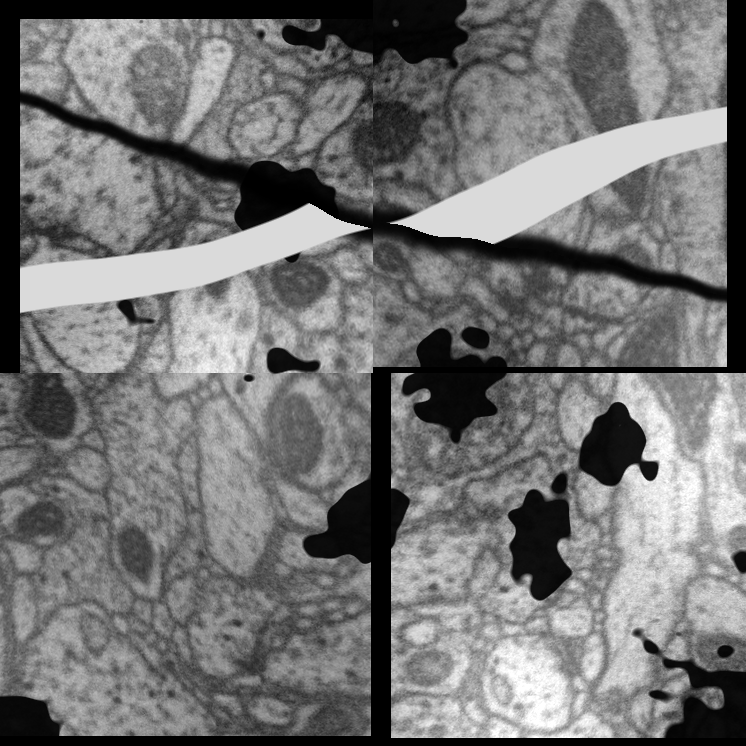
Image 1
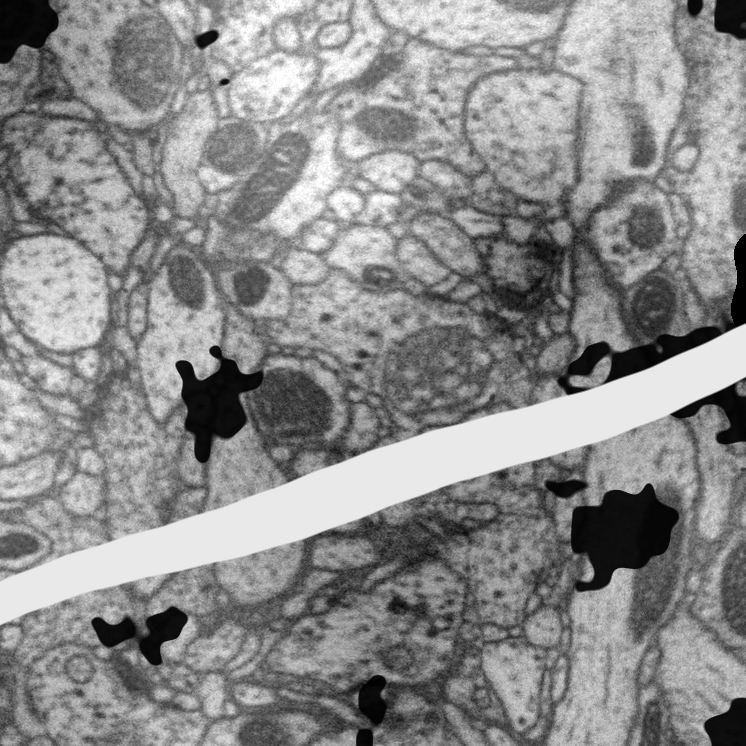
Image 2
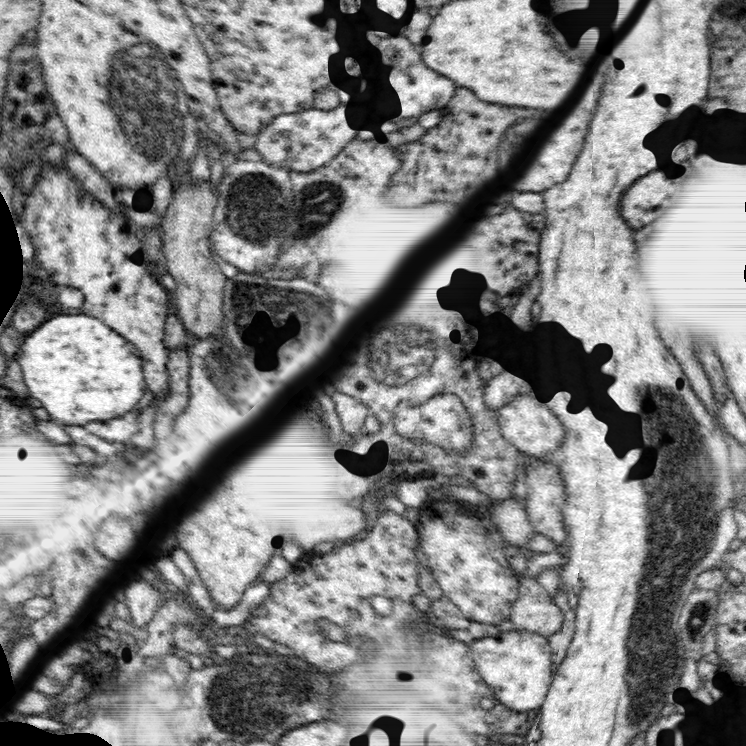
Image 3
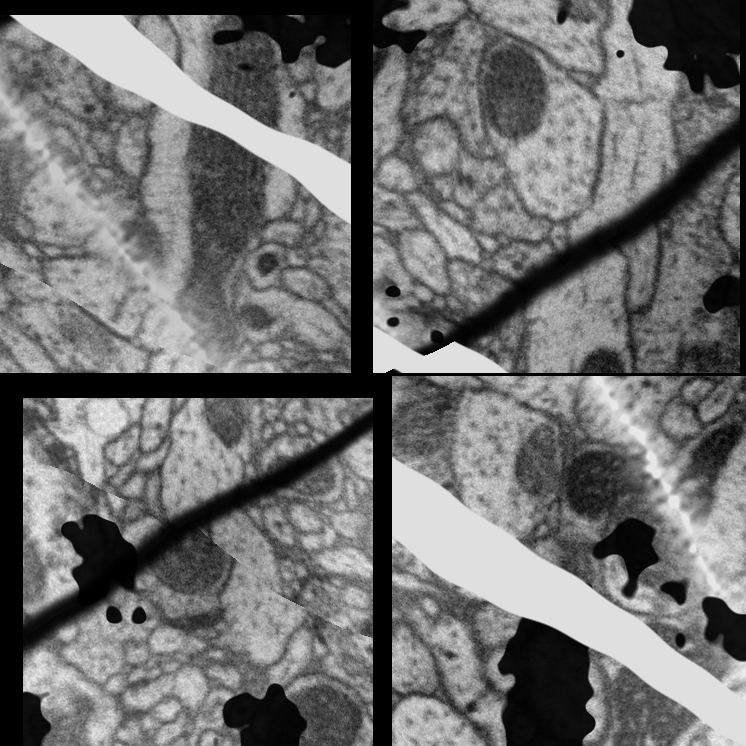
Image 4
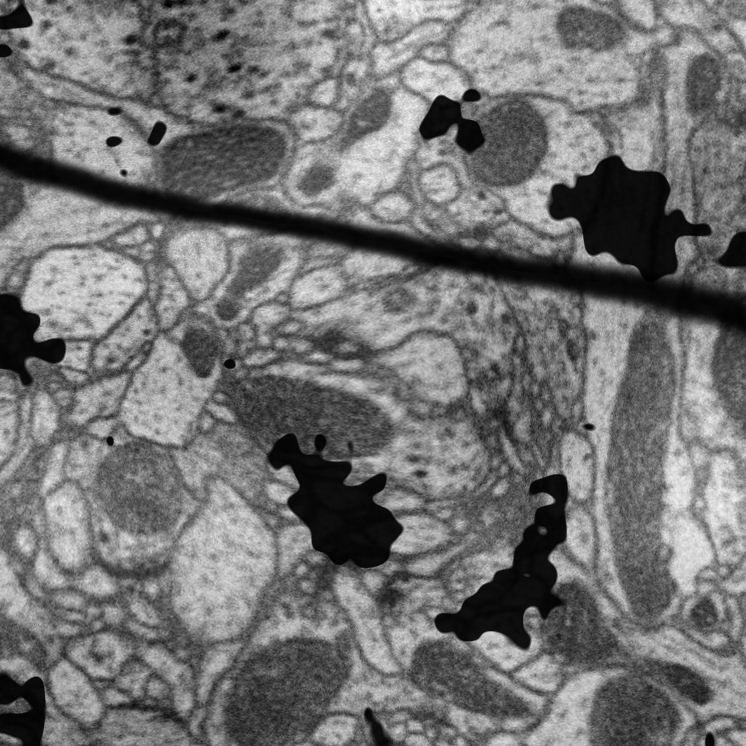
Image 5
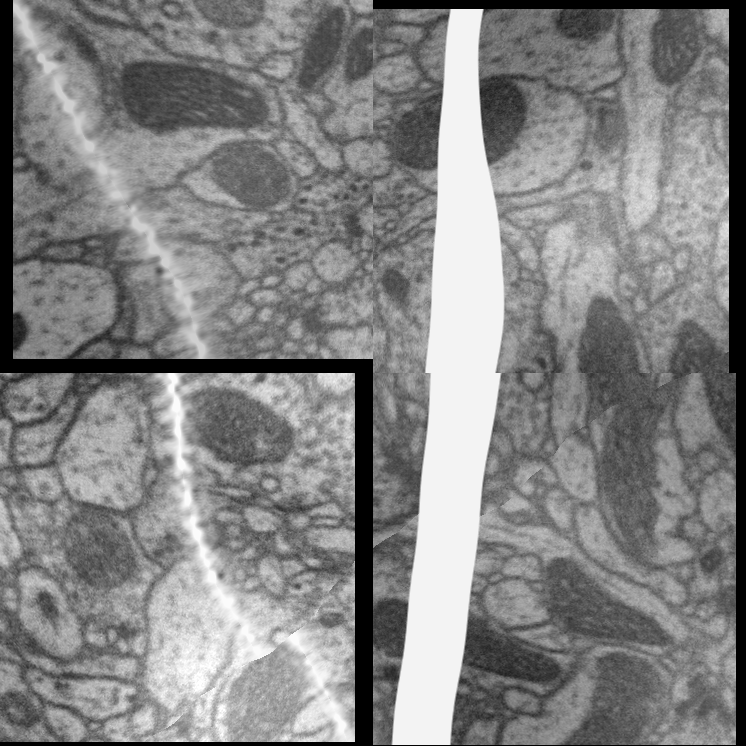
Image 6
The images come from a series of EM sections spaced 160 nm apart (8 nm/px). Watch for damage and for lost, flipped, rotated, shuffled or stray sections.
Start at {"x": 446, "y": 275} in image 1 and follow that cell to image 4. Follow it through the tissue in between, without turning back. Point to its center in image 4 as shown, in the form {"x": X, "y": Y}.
{"x": 423, "y": 258}

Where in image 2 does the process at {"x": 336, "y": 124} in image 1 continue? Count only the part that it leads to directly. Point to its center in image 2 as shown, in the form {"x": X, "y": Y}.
{"x": 351, "y": 63}

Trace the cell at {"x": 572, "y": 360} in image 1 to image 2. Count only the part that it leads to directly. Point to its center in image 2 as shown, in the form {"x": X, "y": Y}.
{"x": 554, "y": 357}

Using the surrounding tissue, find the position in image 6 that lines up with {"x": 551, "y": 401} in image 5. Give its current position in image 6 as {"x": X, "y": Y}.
{"x": 510, "y": 421}

